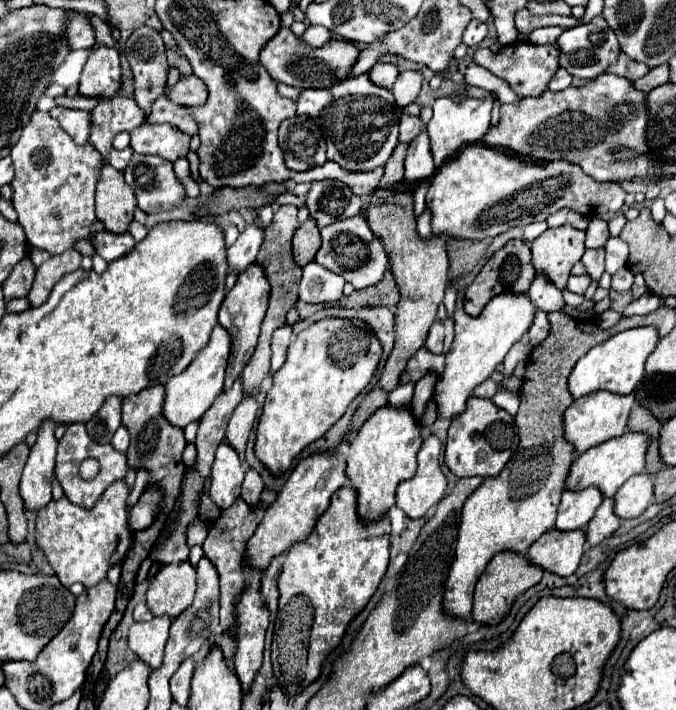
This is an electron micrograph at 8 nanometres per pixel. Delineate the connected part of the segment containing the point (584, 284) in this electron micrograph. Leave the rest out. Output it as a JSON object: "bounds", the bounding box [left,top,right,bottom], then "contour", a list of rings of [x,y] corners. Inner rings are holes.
{"bounds":[566,275,590,293],"contour":[[[584,275],[584,277],[570,277],[568,279],[568,285],[566,285],[566,289],[568,291],[572,291],[572,293],[584,293],[586,289],[588,289],[588,285],[590,285],[590,277],[588,275]]]}

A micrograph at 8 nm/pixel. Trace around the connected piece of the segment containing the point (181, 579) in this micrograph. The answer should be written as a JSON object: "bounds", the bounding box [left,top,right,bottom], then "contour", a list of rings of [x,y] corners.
{"bounds":[146,563,196,617],"contour":[[[188,563],[164,565],[150,581],[146,603],[154,615],[178,617],[192,605],[196,591],[196,569]]]}

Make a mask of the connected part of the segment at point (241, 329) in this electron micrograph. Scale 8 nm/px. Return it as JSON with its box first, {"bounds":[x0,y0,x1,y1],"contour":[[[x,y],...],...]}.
{"bounds":[218,265,270,389],"contour":[[[254,265],[252,269],[248,269],[248,273],[242,273],[238,277],[238,283],[226,295],[226,299],[222,301],[222,307],[220,307],[220,313],[218,313],[218,323],[230,333],[230,339],[232,339],[230,363],[228,363],[228,369],[226,369],[224,389],[230,389],[232,387],[232,383],[240,377],[240,373],[244,371],[246,363],[250,361],[250,357],[254,353],[254,347],[258,343],[260,323],[262,323],[264,313],[268,309],[268,297],[270,297],[268,279],[264,277],[264,271],[260,269],[260,265]]]}

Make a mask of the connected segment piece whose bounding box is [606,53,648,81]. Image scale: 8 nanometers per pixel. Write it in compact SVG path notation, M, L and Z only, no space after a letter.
M620 53L616 63L612 63L606 73L612 73L612 75L618 75L618 77L626 77L628 81L636 81L640 77L644 77L644 73L648 73L648 67L644 63L636 63L632 61L626 53Z

